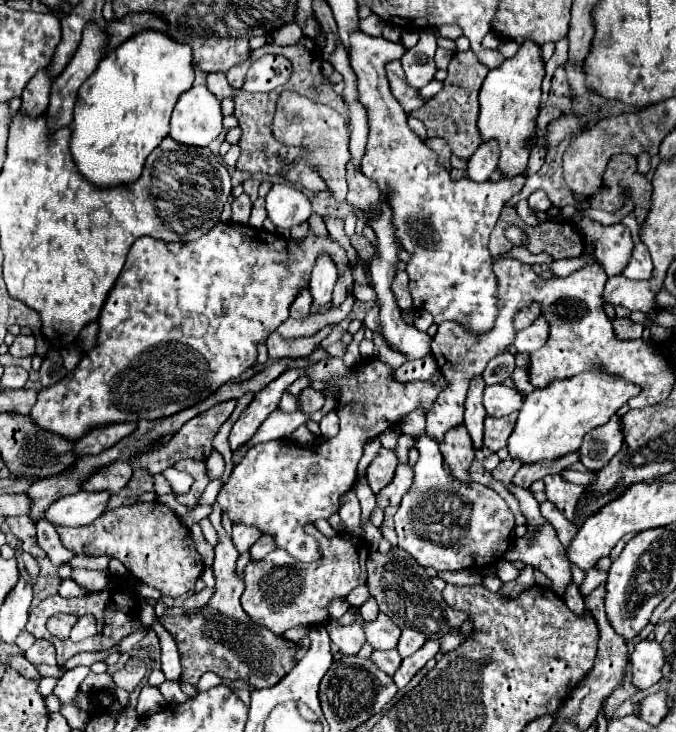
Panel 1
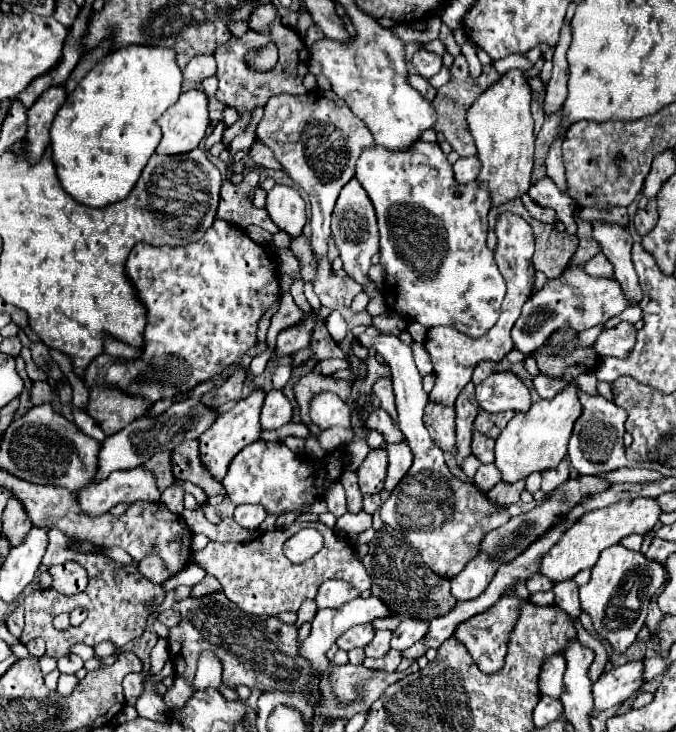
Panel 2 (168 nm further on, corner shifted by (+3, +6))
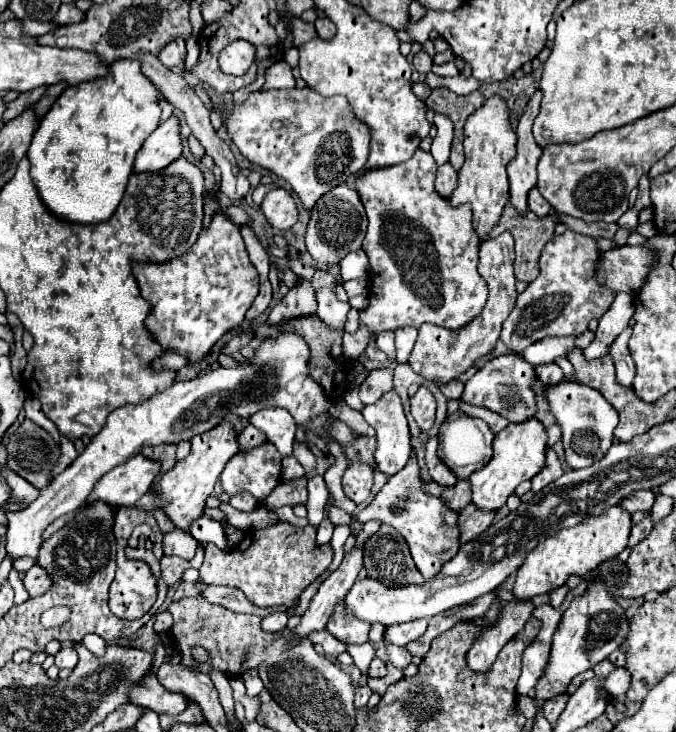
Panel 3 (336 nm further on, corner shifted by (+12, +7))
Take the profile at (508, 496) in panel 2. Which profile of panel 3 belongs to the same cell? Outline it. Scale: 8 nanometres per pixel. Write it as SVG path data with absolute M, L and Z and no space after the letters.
M468 504L458 518L458 528L460 528L460 538L462 538L460 546L484 534L488 526L492 524L492 520L494 520L494 512L482 512L474 504Z

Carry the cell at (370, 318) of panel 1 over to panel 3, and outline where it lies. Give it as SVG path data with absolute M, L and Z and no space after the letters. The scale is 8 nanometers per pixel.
M340 184L330 192L326 192L312 208L310 224L306 230L306 248L318 264L336 264L348 252L362 248L366 224L368 224L366 212L356 188L348 184Z

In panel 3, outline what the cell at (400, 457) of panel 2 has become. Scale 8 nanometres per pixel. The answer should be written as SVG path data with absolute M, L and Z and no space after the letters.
M392 388L378 402L366 406L362 414L366 422L376 430L378 468L384 474L394 476L410 460L410 432L408 432L408 422L402 410L400 396Z

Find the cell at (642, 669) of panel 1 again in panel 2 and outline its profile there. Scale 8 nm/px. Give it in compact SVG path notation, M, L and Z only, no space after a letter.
M643 659L629 661L621 667L615 667L603 673L597 683L593 683L595 709L603 711L613 705L623 703L641 691L643 685Z

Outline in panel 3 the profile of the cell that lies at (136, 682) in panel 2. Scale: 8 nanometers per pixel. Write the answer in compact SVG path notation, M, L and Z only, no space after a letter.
M160 642L156 652L154 652L154 660L156 666L152 666L152 680L148 684L138 684L130 691L129 697L132 704L148 707L158 715L160 714L180 714L184 712L184 708L188 706L188 698L184 694L176 694L176 692L168 692L156 680L156 668L160 666L160 660L164 660L166 656L166 648Z

